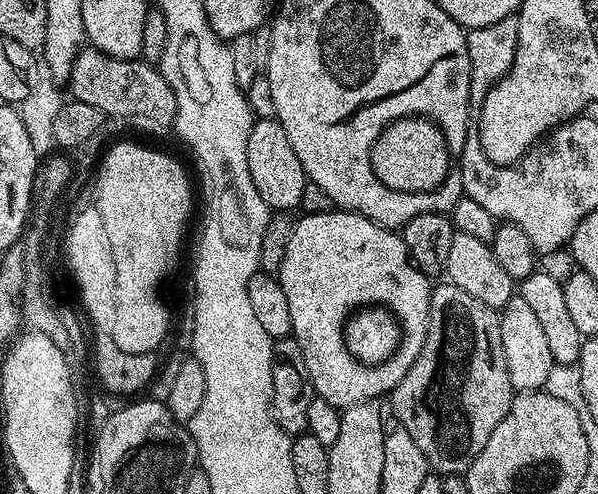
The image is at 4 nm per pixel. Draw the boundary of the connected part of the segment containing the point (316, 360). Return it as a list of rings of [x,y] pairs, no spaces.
[[[336,208],[326,214],[305,214],[298,217],[287,243],[282,266],[275,273],[281,282],[283,292],[287,296],[287,304],[291,308],[291,337],[297,341],[303,352],[303,360],[307,364],[307,372],[311,376],[313,393],[316,397],[327,400],[327,404],[338,408],[354,406],[372,398],[385,398],[397,385],[403,376],[407,376],[407,368],[415,364],[419,352],[423,348],[423,340],[427,340],[427,320],[429,319],[429,295],[431,293],[430,279],[414,266],[409,258],[405,242],[400,233],[388,230],[385,226],[367,220],[362,214],[351,214],[347,210]]]

